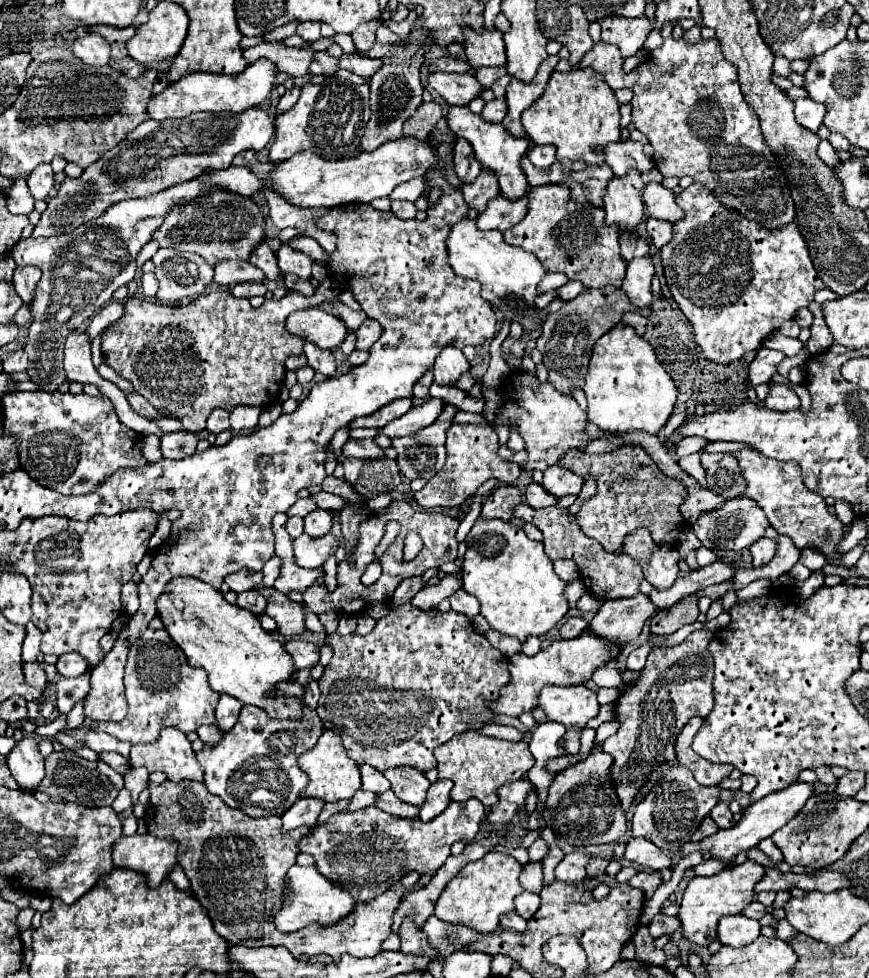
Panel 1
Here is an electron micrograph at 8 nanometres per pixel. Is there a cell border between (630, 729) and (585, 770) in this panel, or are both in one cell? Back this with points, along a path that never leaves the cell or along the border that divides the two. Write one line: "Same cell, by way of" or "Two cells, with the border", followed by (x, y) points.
Two cells, with the border (616, 718), (621, 723), (620, 729), (618, 729), (615, 735), (608, 737), (603, 744), (604, 751), (609, 753), (611, 758), (614, 758), (610, 775)

